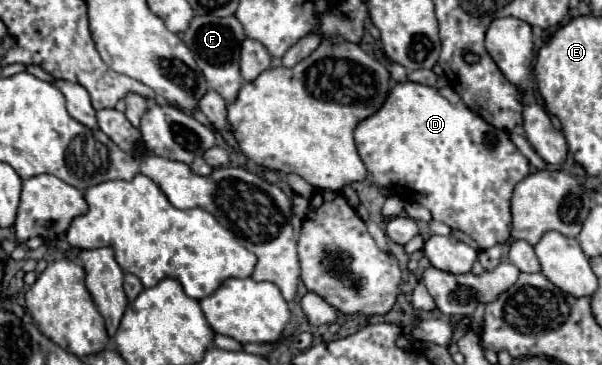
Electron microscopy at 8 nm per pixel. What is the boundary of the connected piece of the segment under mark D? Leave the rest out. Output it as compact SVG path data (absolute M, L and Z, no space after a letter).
M415 82L395 84L379 112L365 118L355 130L355 144L373 182L391 190L405 202L425 206L433 220L457 228L471 236L479 250L511 240L511 192L515 184L529 176L529 160L511 142L507 130L487 124L461 100L449 100L441 90Z

